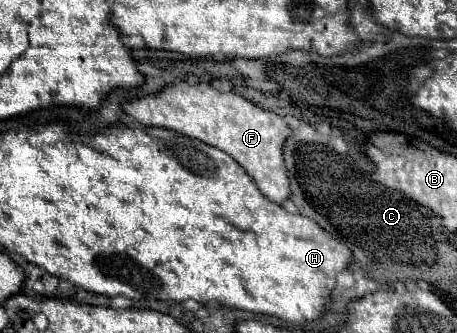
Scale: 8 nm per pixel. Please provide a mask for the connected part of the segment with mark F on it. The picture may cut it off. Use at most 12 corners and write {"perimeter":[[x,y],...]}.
{"perimeter":[[175,82],[125,102],[145,126],[227,152],[291,198],[291,128],[235,92]]}

